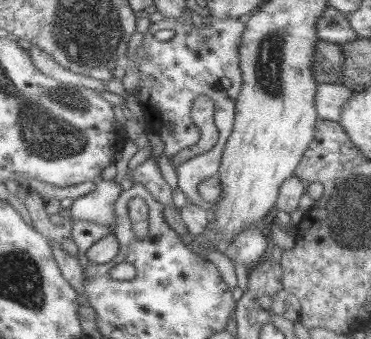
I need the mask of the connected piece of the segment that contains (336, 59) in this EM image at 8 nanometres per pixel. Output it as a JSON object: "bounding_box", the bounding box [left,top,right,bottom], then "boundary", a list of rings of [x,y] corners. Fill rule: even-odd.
{"bounding_box":[313,40,346,84],"boundary":[[[326,40],[318,42],[314,59],[313,74],[316,75],[319,84],[341,83],[346,56],[340,44]]]}

